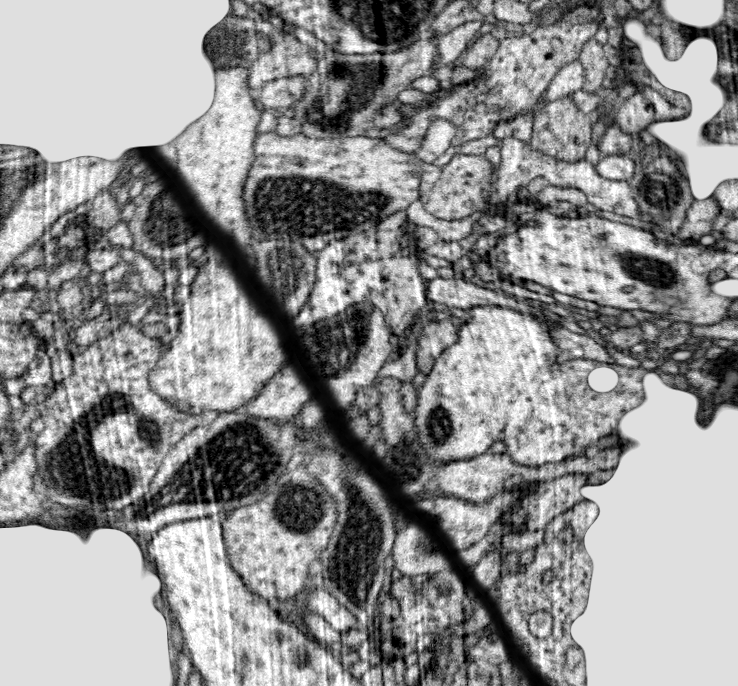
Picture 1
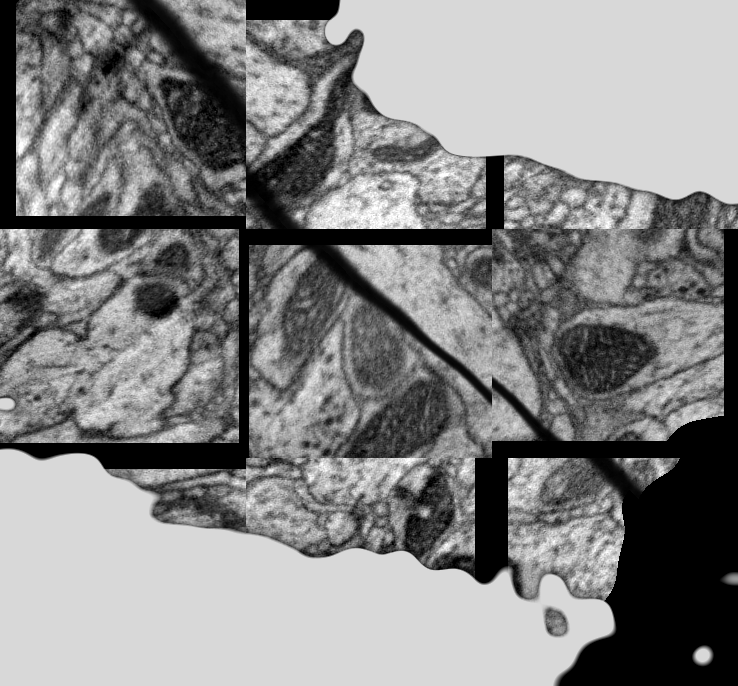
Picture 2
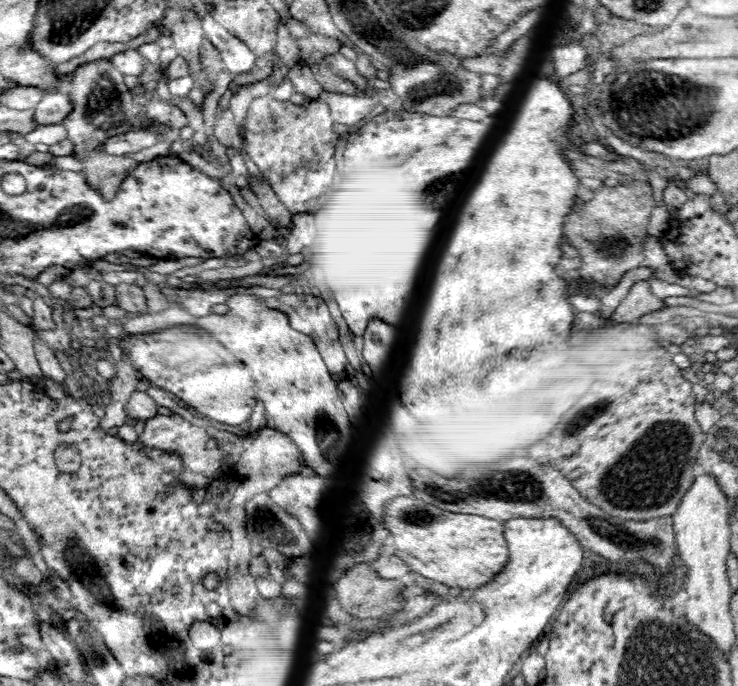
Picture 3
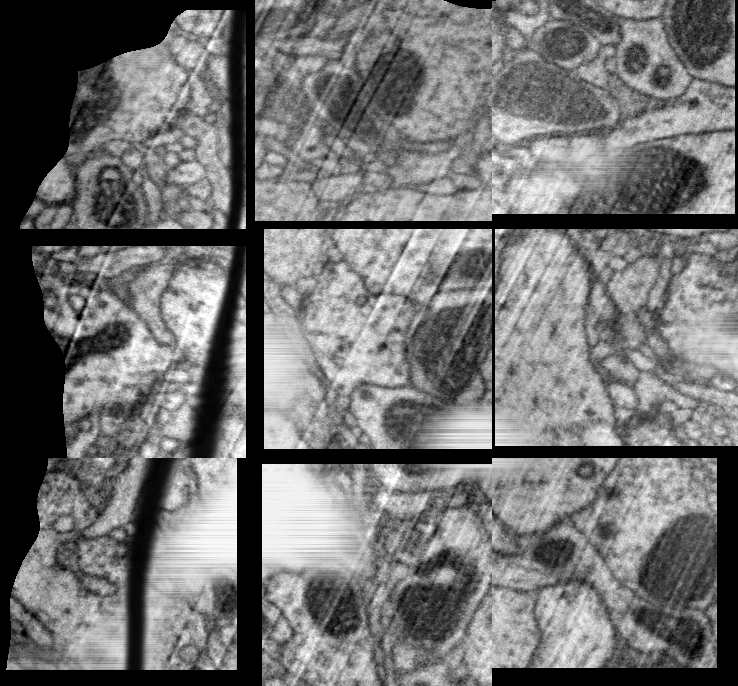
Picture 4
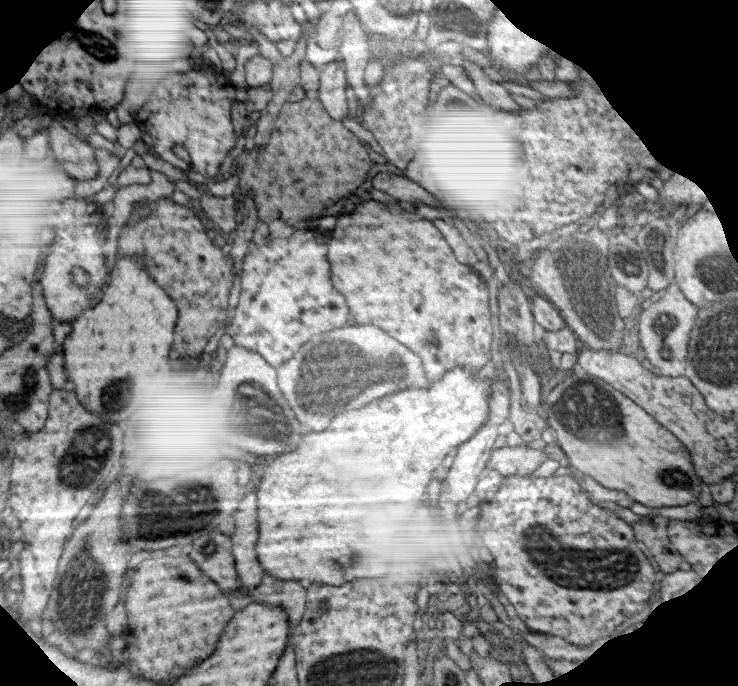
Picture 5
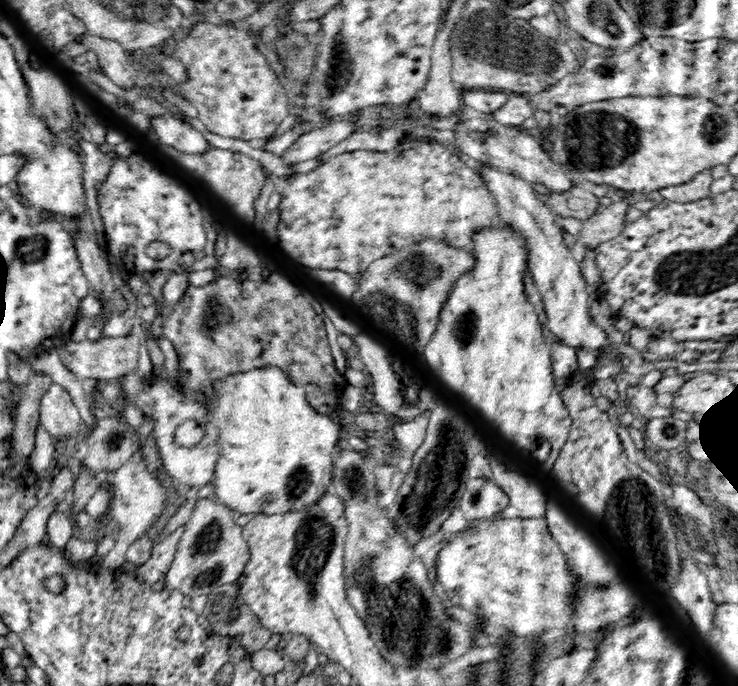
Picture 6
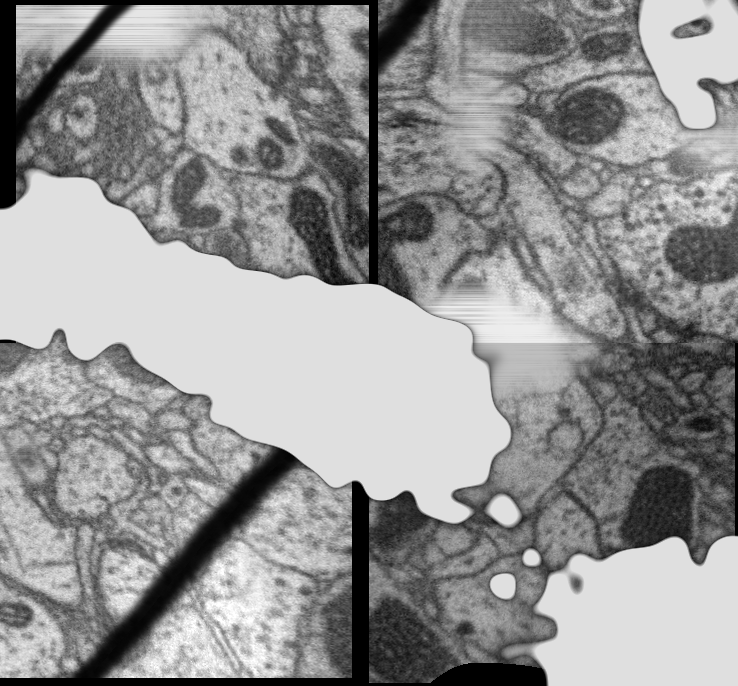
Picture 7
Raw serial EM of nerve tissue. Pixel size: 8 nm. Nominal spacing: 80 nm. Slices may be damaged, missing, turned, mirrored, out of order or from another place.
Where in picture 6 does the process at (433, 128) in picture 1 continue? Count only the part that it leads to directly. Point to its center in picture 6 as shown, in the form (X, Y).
(311, 146)

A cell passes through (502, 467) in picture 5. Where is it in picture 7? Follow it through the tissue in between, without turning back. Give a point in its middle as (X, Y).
(614, 195)

